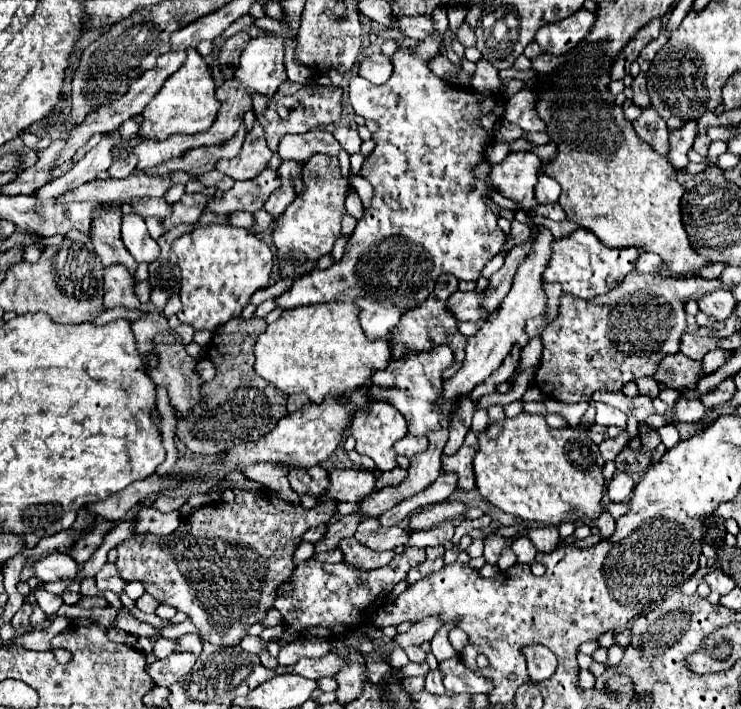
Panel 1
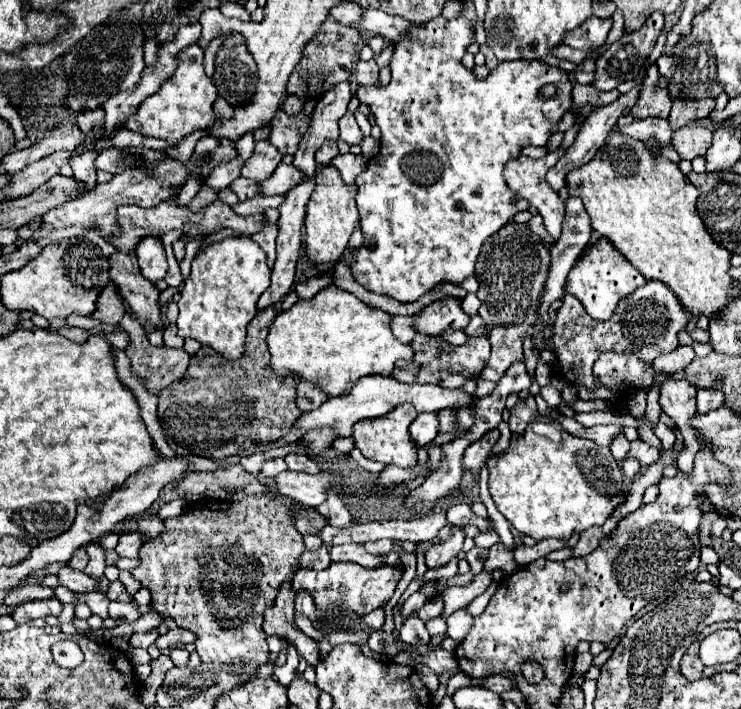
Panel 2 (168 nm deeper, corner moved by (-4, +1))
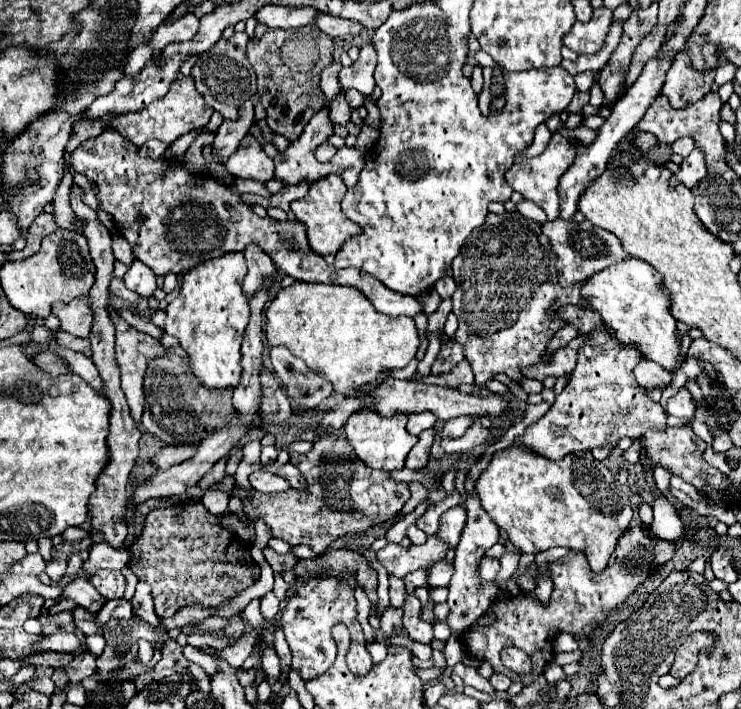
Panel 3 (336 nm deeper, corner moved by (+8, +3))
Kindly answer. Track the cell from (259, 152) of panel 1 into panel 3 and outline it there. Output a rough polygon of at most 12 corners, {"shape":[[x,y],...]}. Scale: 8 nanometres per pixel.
{"shape":[[244,137],[226,161],[234,177],[274,179],[274,161],[262,143]]}

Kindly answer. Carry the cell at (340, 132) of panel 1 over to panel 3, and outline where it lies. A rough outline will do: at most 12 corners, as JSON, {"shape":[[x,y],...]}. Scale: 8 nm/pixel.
{"shape":[[342,91],[328,103],[334,125],[346,125],[352,109]]}

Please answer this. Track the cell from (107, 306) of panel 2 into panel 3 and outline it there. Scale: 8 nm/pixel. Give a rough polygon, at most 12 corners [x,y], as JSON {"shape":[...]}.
{"shape":[[88,297],[56,301],[60,329],[88,339],[94,323]]}

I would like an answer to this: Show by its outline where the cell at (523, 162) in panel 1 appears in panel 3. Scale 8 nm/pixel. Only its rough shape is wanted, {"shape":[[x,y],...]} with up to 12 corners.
{"shape":[[554,133],[544,153],[506,171],[506,181],[548,219],[560,215],[558,181],[576,147]]}

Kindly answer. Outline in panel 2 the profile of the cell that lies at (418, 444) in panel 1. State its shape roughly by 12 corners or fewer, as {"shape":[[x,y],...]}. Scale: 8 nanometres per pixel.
{"shape":[[420,413],[410,425],[416,447],[434,441],[438,429],[434,413]]}

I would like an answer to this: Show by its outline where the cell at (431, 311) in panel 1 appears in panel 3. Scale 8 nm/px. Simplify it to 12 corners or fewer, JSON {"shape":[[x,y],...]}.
{"shape":[[464,359],[446,375],[428,375],[424,383],[458,387],[462,383],[472,385],[474,373]]}

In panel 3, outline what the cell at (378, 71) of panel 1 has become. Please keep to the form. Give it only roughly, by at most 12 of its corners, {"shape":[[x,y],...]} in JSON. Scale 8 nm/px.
{"shape":[[360,47],[354,65],[340,71],[342,89],[374,91],[376,49]]}

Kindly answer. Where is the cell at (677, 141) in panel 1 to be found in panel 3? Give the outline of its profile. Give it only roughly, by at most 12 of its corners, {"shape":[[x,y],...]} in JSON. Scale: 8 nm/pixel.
{"shape":[[704,45],[704,73],[676,55],[662,93],[688,107],[710,91],[718,47]]}

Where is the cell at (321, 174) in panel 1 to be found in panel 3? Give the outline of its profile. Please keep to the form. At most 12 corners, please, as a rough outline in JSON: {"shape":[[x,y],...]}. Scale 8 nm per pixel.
{"shape":[[314,181],[290,205],[318,255],[336,255],[362,233],[340,209],[346,185]]}

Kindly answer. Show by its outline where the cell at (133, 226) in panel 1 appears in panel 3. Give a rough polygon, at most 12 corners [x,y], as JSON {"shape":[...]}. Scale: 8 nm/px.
{"shape":[[140,261],[132,263],[124,281],[142,297],[152,297],[156,277]]}

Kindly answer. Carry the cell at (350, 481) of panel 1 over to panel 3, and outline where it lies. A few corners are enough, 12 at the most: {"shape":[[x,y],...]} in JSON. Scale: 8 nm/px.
{"shape":[[268,471],[250,475],[260,493],[282,493],[290,489],[286,479]]}

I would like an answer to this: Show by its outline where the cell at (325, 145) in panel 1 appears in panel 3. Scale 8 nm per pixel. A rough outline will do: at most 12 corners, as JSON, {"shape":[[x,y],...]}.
{"shape":[[322,143],[316,151],[320,163],[328,163],[336,153],[336,147]]}

